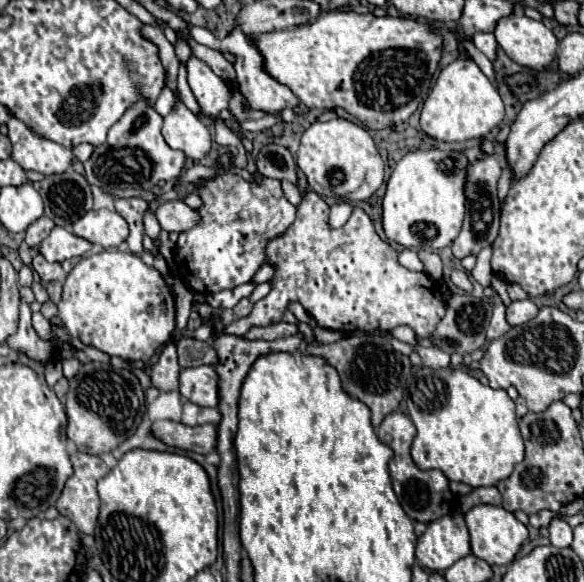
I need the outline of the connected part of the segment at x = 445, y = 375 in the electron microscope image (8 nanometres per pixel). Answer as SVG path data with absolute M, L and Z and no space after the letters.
M420 366L412 372L408 380L408 416L416 426L416 438L412 442L412 460L422 470L442 470L448 480L464 482L472 488L496 486L500 480L508 478L518 462L524 460L524 442L518 430L514 402L508 398L506 390L492 390L480 384L476 378L466 374L462 368L426 368Z

